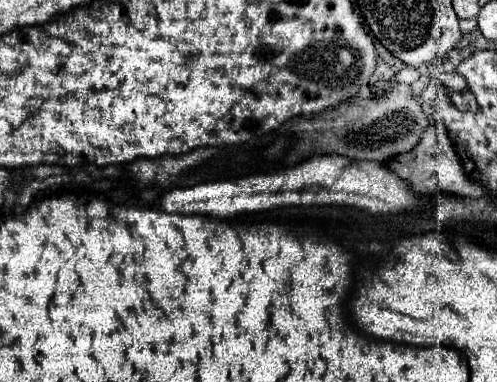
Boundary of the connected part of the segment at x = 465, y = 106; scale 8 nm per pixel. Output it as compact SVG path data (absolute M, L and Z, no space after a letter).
M470 90L452 92L452 100L454 100L456 108L460 108L460 110L462 111L479 111L479 106L476 102L476 98Z

